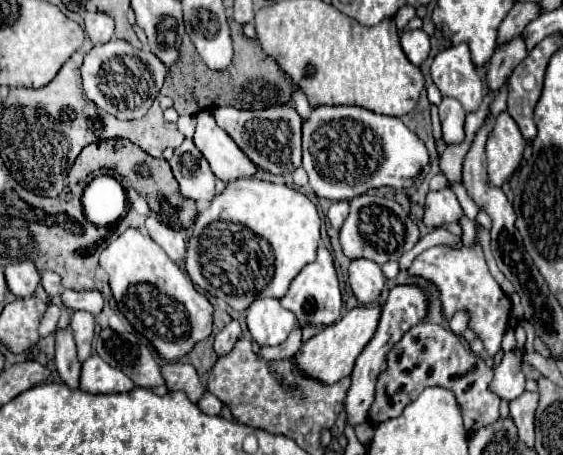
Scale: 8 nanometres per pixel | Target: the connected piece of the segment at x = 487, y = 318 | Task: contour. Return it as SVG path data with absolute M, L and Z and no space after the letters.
M475 240L471 248L449 248L449 246L433 246L425 252L421 252L409 266L411 276L421 276L423 280L435 284L439 290L441 310L445 320L449 322L455 312L467 312L469 316L469 328L477 334L477 338L483 342L487 354L497 354L501 350L501 340L509 324L511 314L511 300L509 296L499 288L499 284L489 274L487 262L483 258L483 248Z

